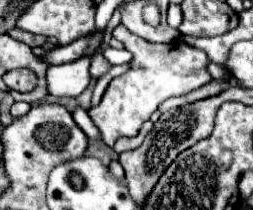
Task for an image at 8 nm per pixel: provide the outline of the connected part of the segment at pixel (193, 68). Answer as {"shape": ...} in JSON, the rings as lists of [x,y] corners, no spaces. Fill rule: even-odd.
{"shape":[[[118,25],[112,35],[132,53],[130,69],[124,75],[114,77],[102,95],[102,101],[88,111],[92,123],[100,131],[102,141],[108,147],[112,147],[120,137],[138,135],[142,123],[148,121],[158,105],[168,97],[190,93],[212,81],[208,73],[208,55],[202,49],[188,45],[184,39],[174,39],[170,43],[150,43],[130,33],[124,25]],[[136,103],[140,103],[140,107]]]}

